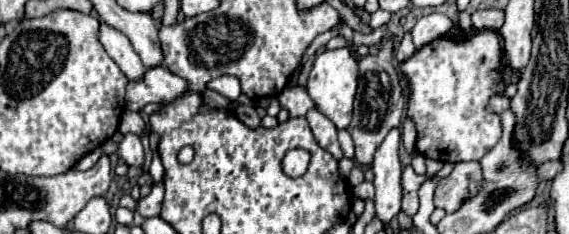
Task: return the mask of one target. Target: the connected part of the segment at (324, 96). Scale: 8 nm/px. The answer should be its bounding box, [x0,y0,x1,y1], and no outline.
[307,47,357,129]

